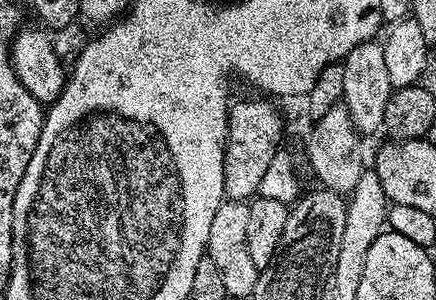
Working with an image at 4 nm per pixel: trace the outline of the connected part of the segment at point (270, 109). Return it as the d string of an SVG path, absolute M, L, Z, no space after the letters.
M264 96L256 97L260 98L248 98L245 102L233 101L228 108L228 139L224 145L224 192L232 200L248 200L259 191L266 168L282 149L280 137L284 134L284 118L276 111L276 106L272 103L275 101Z

